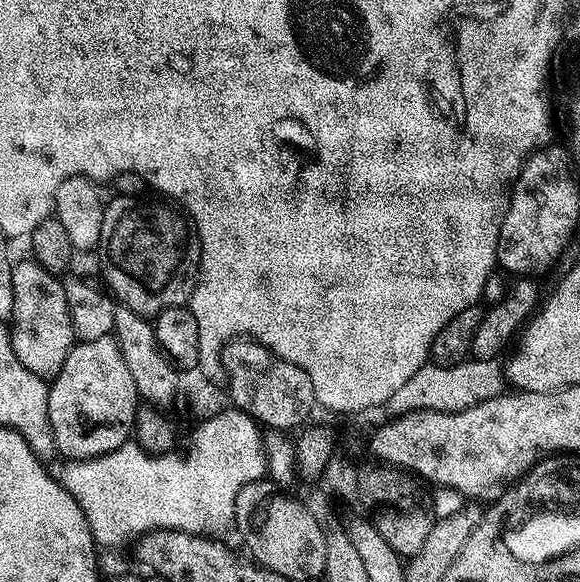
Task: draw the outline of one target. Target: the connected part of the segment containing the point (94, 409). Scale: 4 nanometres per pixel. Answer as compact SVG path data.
M109 335L94 339L93 342L81 341L73 345L70 355L66 355L66 363L51 378L48 391L48 414L57 454L68 461L88 461L129 444L136 427L137 408L138 394L134 378L126 367L126 359L122 359L122 351L115 336Z

